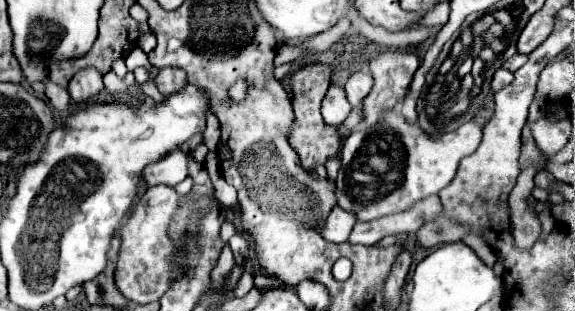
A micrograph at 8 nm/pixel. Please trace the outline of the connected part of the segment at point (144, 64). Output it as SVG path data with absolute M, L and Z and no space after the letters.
M136 46L136 48L130 52L130 56L126 58L126 66L128 66L128 72L134 72L136 68L146 68L150 76L156 76L156 72L158 72L156 66L150 64L148 56L146 56L138 46Z

